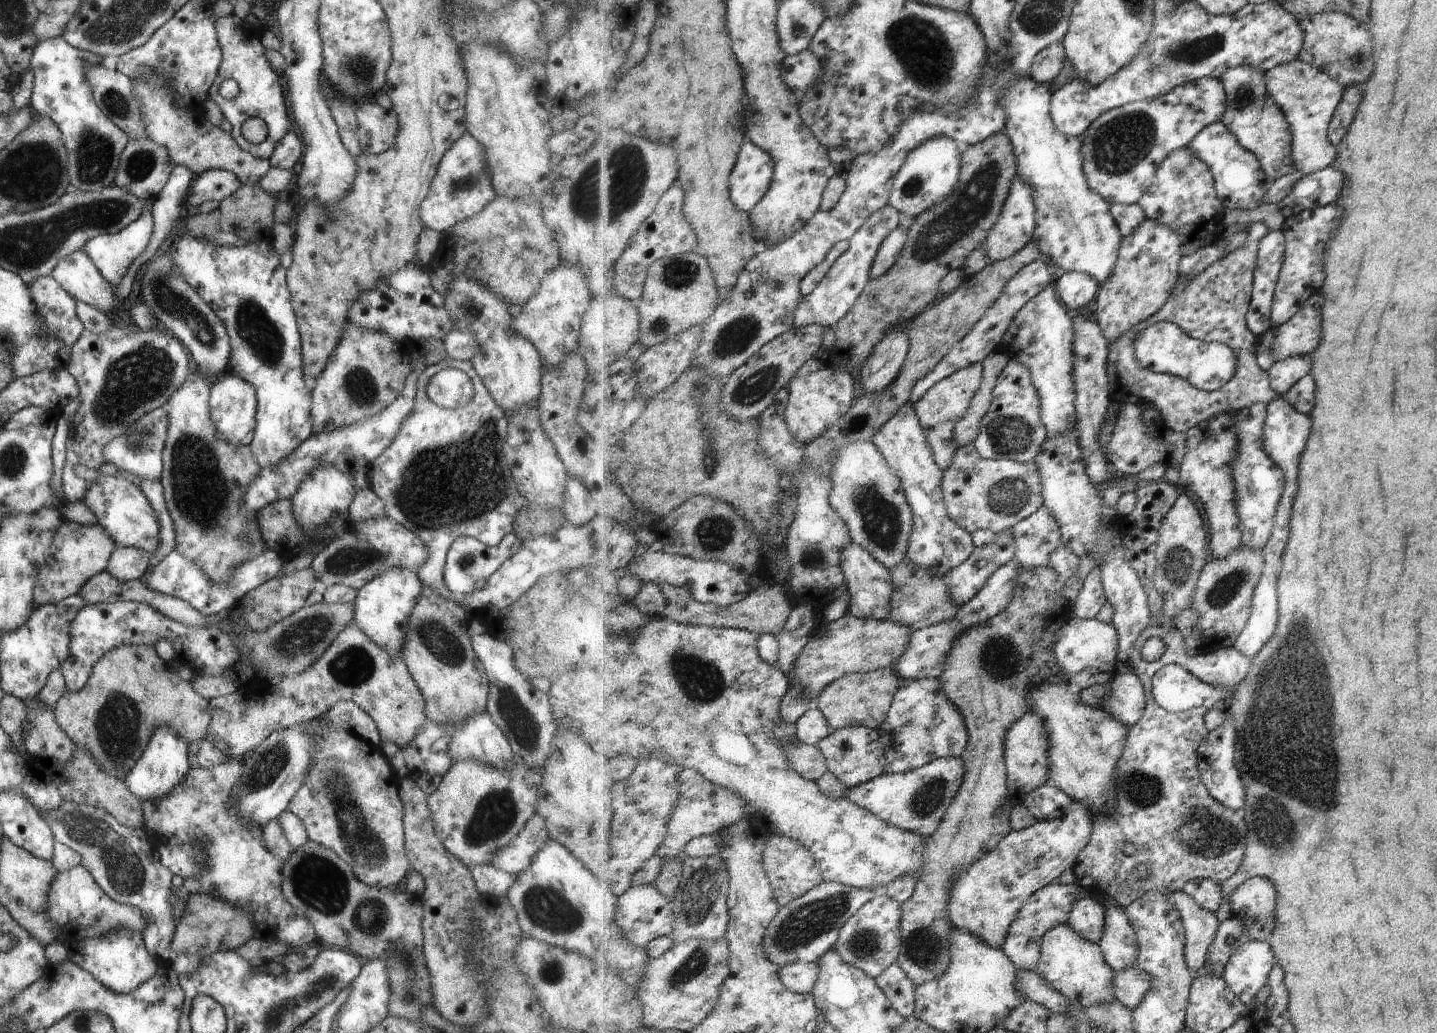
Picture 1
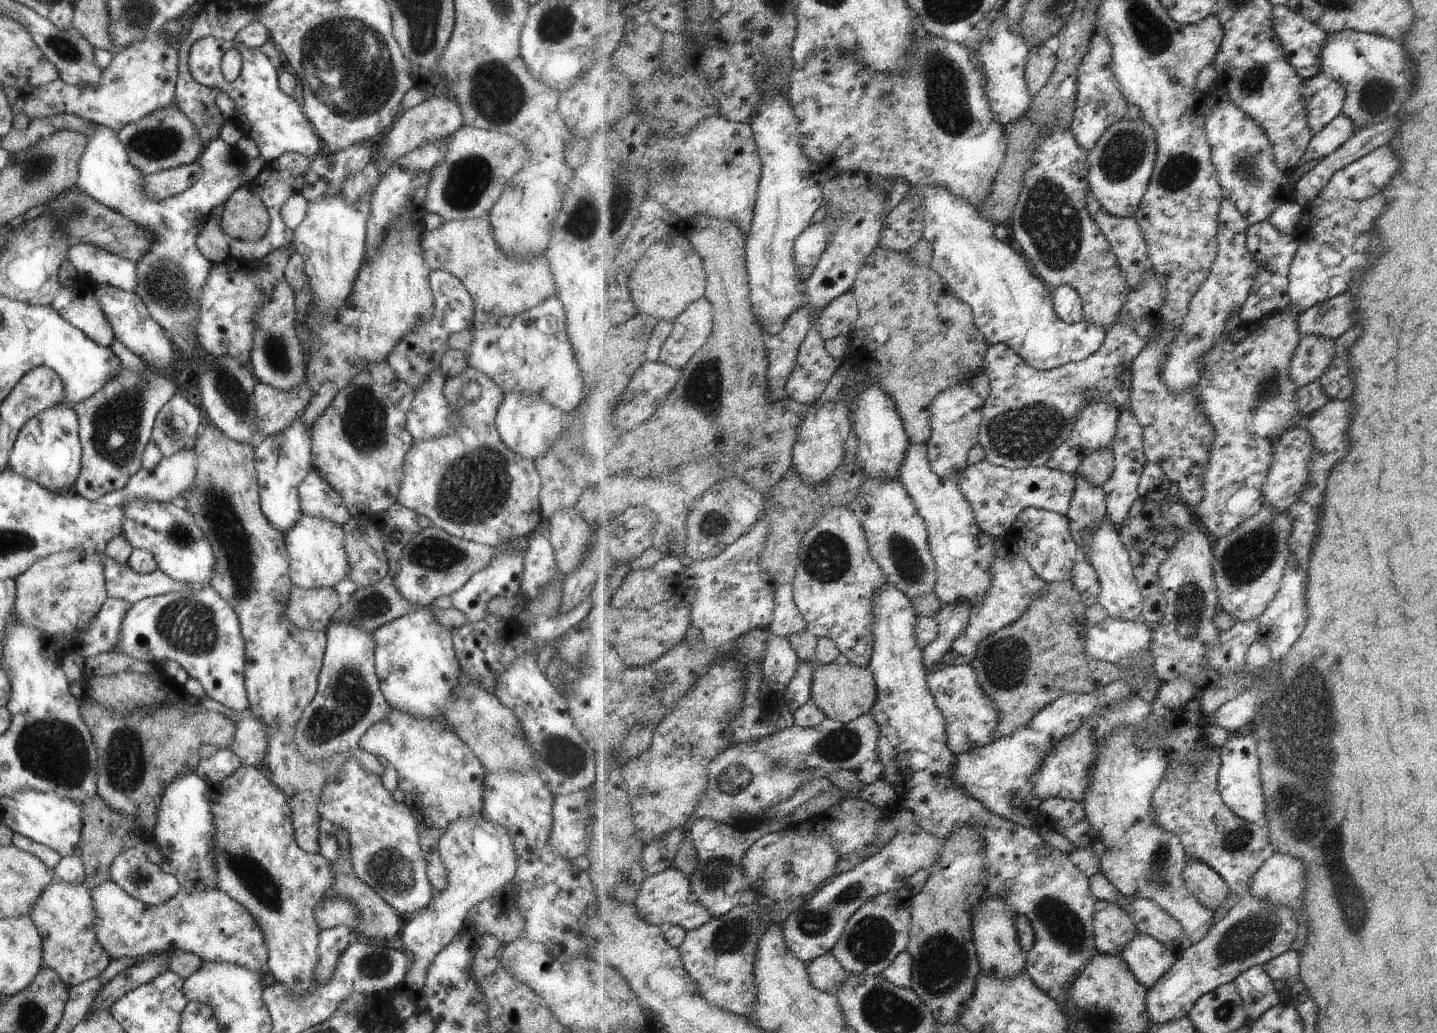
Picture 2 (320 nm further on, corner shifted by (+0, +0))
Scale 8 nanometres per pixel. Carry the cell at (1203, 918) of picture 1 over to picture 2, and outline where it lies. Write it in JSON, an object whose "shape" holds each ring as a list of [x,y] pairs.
{"shape":[[[1132,724],[1121,725],[1121,728],[1109,737],[1105,748],[1098,749],[1097,760],[1092,768],[1092,782],[1083,802],[1088,819],[1092,822],[1092,829],[1107,846],[1107,851],[1101,857],[1102,874],[1125,896],[1143,897],[1160,904],[1161,908],[1181,922],[1191,940],[1199,942],[1214,926],[1214,910],[1206,907],[1192,894],[1183,877],[1189,860],[1180,836],[1168,832],[1155,822],[1153,795],[1163,782],[1165,768],[1168,768],[1170,760],[1163,749],[1139,750],[1136,742],[1139,734],[1139,729]]]}

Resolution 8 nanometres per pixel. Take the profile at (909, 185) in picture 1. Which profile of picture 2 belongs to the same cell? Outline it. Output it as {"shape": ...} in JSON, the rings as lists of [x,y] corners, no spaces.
{"shape":[[[919,185],[911,187],[907,194],[924,198],[924,238],[934,244],[934,257],[929,263],[945,282],[945,287],[961,300],[972,306],[977,328],[984,334],[989,344],[1008,344],[1033,368],[1048,371],[1069,363],[1076,363],[1095,354],[1106,341],[1108,328],[1083,321],[1070,325],[1054,308],[1053,293],[1047,284],[1031,274],[1029,264],[1023,254],[1019,255],[1009,244],[995,236],[994,224],[986,219],[969,201],[955,196],[943,187]]]}

